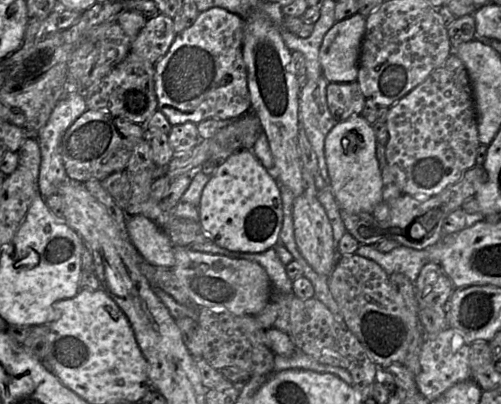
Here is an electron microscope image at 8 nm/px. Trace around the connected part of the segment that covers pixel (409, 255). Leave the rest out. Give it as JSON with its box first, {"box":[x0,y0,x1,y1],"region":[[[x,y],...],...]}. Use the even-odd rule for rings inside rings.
{"box":[355,244,428,283],"region":[[[361,244],[355,252],[378,263],[388,275],[402,273],[413,283],[416,282],[422,267],[428,262],[428,250],[415,250],[398,245],[388,253],[383,253],[374,245]]]}

